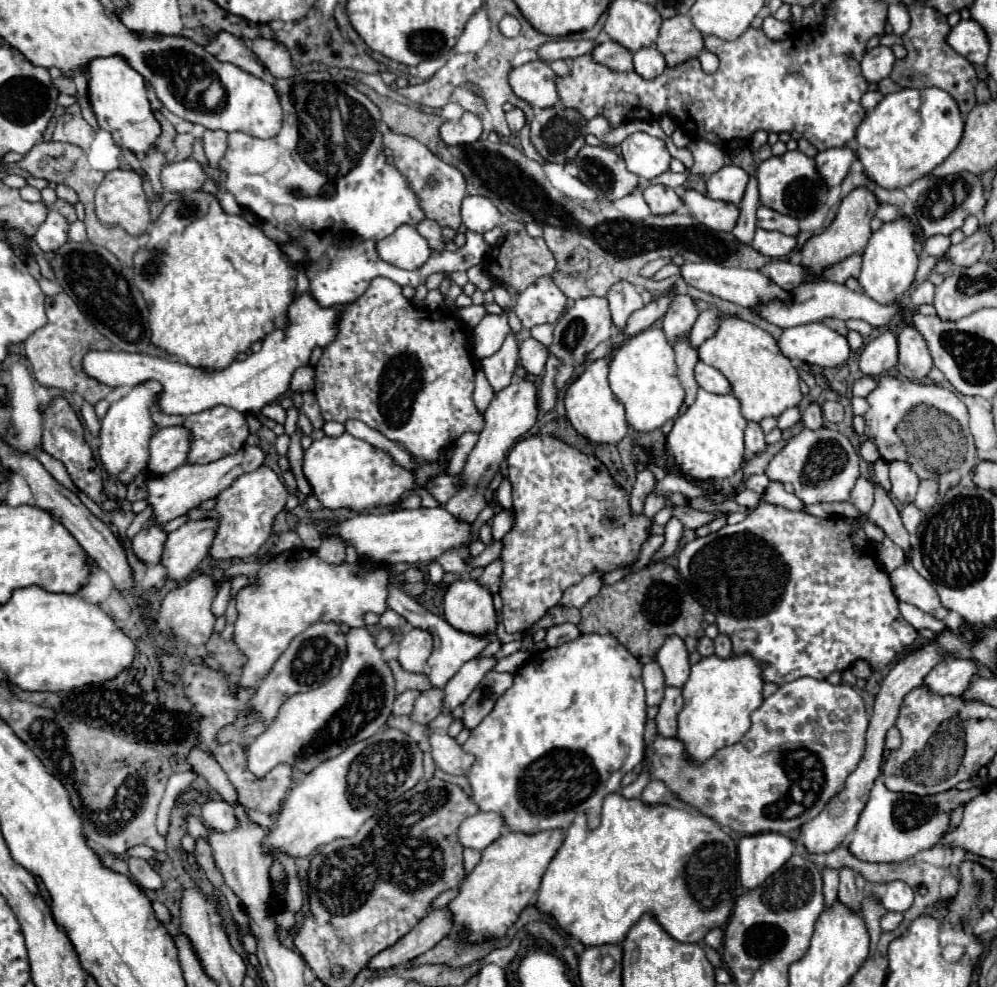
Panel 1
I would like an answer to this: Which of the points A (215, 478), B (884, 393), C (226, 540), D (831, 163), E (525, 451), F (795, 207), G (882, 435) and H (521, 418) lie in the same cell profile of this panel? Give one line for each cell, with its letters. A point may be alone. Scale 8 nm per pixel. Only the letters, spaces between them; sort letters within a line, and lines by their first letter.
A
B G
C
D
E
F
H

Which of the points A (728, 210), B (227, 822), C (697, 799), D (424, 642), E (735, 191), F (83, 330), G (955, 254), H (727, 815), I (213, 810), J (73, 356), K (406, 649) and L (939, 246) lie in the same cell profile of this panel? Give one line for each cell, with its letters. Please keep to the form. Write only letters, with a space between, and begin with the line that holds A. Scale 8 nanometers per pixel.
A
B I
C H
D K
E
F J
G
L

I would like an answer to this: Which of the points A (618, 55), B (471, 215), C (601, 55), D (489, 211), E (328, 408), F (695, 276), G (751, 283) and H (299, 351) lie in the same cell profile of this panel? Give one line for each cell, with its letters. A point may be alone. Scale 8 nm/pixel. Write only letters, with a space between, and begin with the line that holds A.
A C
B D
E
F G
H

